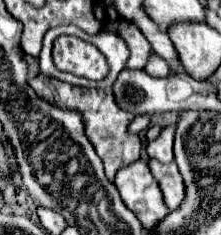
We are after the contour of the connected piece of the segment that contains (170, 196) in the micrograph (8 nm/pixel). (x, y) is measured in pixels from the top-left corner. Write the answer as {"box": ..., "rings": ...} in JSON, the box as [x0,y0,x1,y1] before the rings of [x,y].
{"box":[147,159,185,209],"rings":[[[149,159],[147,165],[161,187],[161,193],[165,197],[165,205],[169,209],[177,209],[185,197],[185,185],[183,185],[183,179],[177,171],[177,165],[175,163],[165,165],[165,163],[159,163],[153,159]]]}

